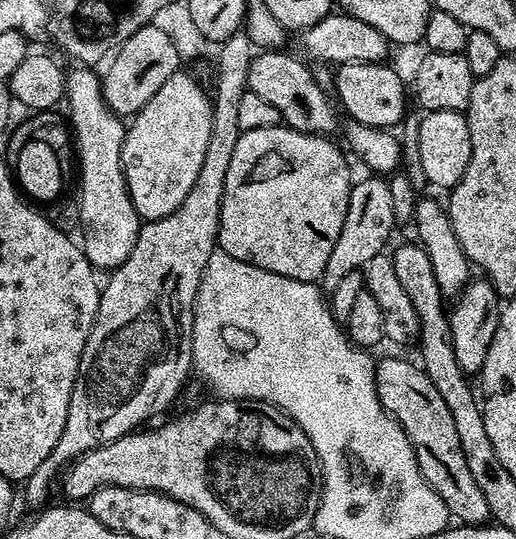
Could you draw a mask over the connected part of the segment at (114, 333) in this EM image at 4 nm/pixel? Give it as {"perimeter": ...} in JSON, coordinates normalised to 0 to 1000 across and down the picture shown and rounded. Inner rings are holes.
{"perimeter":[[[469,52],[453,67],[446,67],[446,74],[424,80],[424,98],[415,109],[419,121],[419,174],[415,167],[415,180],[411,182],[411,236],[407,237],[407,262],[399,267],[399,291],[391,295],[391,319],[384,319],[384,334],[376,334],[376,349],[368,349],[368,356],[360,356],[360,371],[353,371],[353,378],[345,378],[345,386],[337,386],[337,393],[329,393],[329,401],[314,401],[297,412],[279,412],[267,430],[267,445],[260,453],[260,468],[252,468],[252,475],[244,475],[244,482],[223,501],[215,503],[217,516],[207,525],[200,525],[194,540],[194,562],[190,564],[190,579],[182,594],[182,609],[174,609],[174,623],[167,631],[167,646],[159,653],[159,668],[155,670],[155,688],[147,699],[143,712],[143,727],[136,735],[136,764],[128,768],[128,794],[120,794],[120,809],[112,809],[112,824],[105,824],[105,839],[97,839],[97,846],[89,846],[89,853],[81,853],[81,861],[74,861],[74,868],[66,868],[66,876],[45,896],[47,924],[58,937],[78,942],[95,929],[93,922],[101,917],[101,892],[110,892],[112,881],[130,866],[134,857],[140,857],[151,846],[159,846],[190,831],[213,824],[221,816],[229,816],[236,809],[269,800],[281,787],[293,779],[300,768],[310,768],[316,761],[326,761],[341,746],[341,737],[349,731],[349,722],[364,709],[364,692],[374,692],[376,681],[372,677],[372,603],[376,601],[376,579],[380,577],[380,551],[384,549],[384,527],[391,519],[391,512],[399,505],[399,490],[407,482],[407,475],[419,462],[422,462],[422,443],[426,438],[426,395],[430,393],[430,364],[438,349],[438,319],[446,314],[446,297],[453,291],[453,273],[461,267],[467,252],[467,243],[461,237],[461,193],[469,187],[473,169],[481,165],[479,160],[479,130],[492,106],[492,87],[484,74],[484,67],[477,56]]]}

